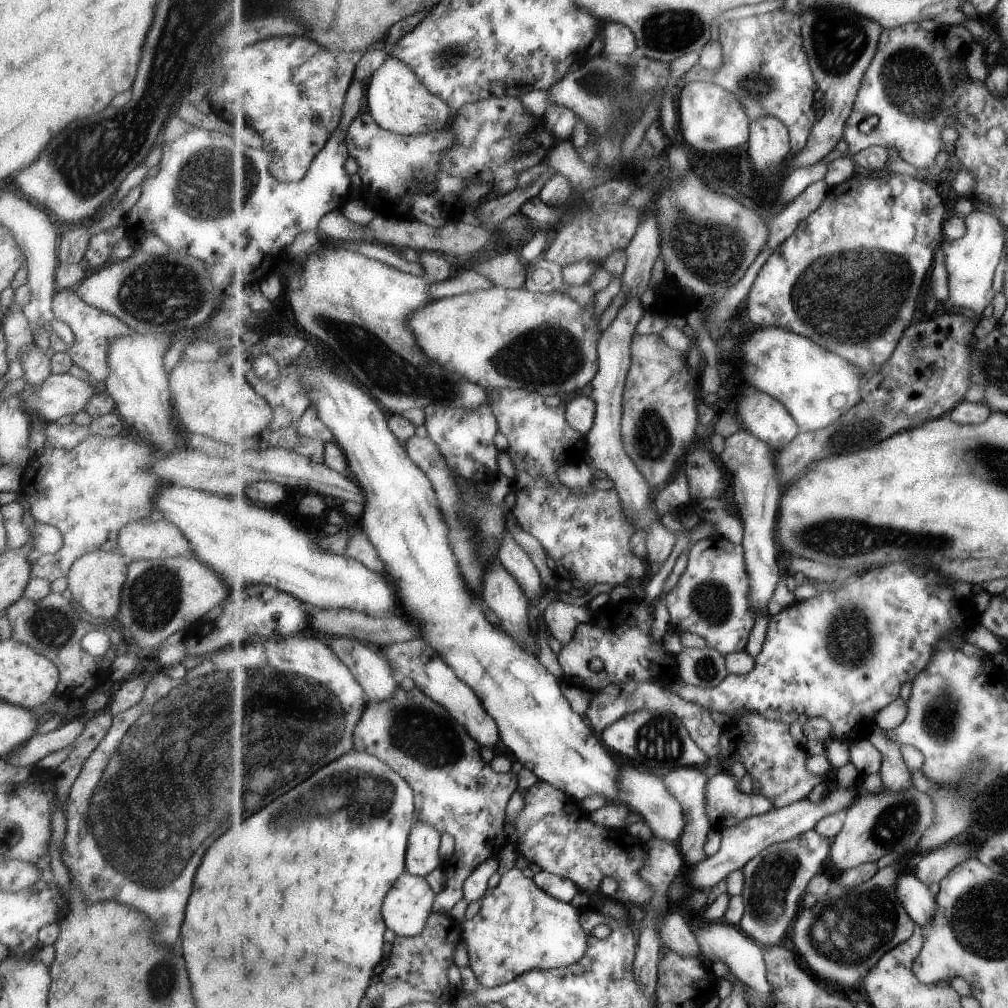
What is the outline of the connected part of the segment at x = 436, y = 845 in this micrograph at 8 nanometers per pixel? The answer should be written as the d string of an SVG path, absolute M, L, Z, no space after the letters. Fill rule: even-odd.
M416 822L409 838L409 849L405 868L407 873L415 876L427 876L436 868L442 868L439 848L441 848L442 834L435 830L435 826Z

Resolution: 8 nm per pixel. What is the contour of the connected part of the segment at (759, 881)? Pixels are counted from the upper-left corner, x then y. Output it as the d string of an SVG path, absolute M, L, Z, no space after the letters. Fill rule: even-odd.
M809 830L789 841L765 848L742 869L746 886L742 894L745 913L740 930L761 946L777 946L789 940L789 930L799 914L801 900L817 874L830 859L832 841L817 830Z

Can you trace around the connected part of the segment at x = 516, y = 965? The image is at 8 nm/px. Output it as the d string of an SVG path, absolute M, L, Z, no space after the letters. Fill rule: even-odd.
M519 860L496 887L487 889L479 912L461 924L469 962L481 987L499 988L533 969L575 964L589 948L589 936L579 922L579 909L541 890L523 874L525 864Z

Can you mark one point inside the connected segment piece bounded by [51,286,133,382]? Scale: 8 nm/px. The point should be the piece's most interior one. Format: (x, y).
(93, 329)

